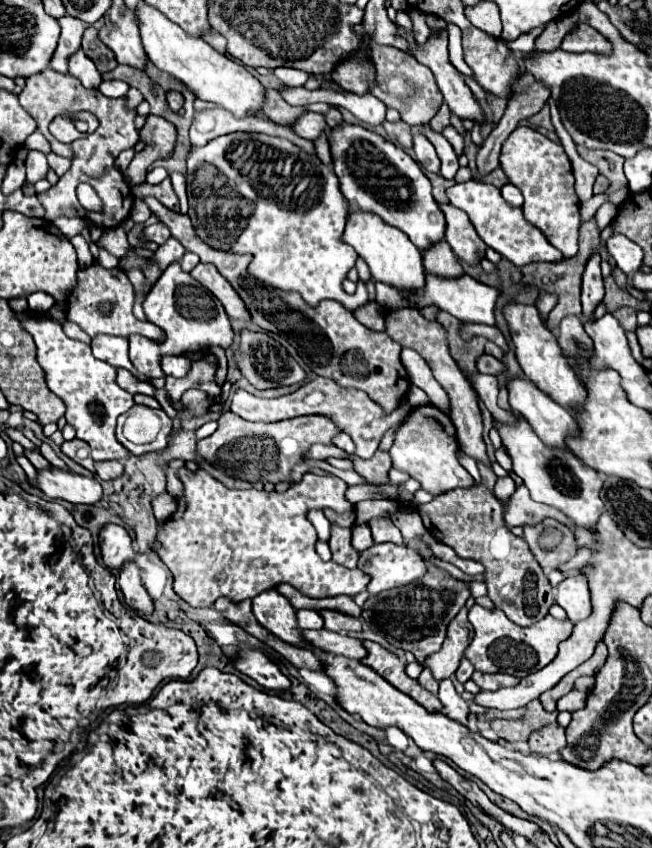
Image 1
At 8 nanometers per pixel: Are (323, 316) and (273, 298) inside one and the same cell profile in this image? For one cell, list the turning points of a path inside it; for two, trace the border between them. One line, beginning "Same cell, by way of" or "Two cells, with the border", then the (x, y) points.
Same cell, by way of (298, 317)

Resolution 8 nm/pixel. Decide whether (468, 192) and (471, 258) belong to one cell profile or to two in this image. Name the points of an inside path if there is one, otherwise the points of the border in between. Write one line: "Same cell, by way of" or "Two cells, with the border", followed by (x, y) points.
Two cells, with the border (448, 202), (467, 214), (478, 236), (486, 243), (487, 247)

